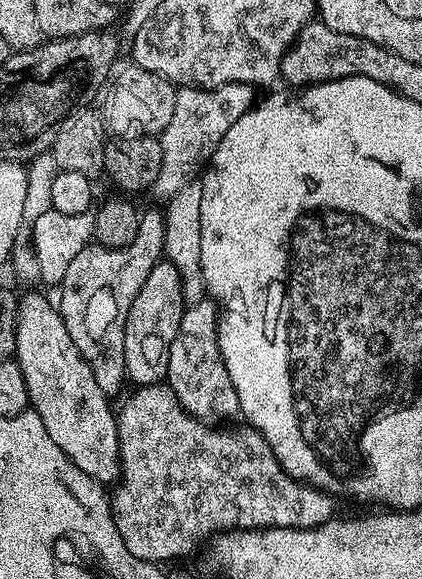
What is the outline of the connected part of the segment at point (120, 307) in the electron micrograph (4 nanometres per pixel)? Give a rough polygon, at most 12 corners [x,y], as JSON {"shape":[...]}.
{"shape":[[161,210],[132,245],[91,242],[56,306],[68,337],[114,397],[127,382],[128,309],[164,259]]}

